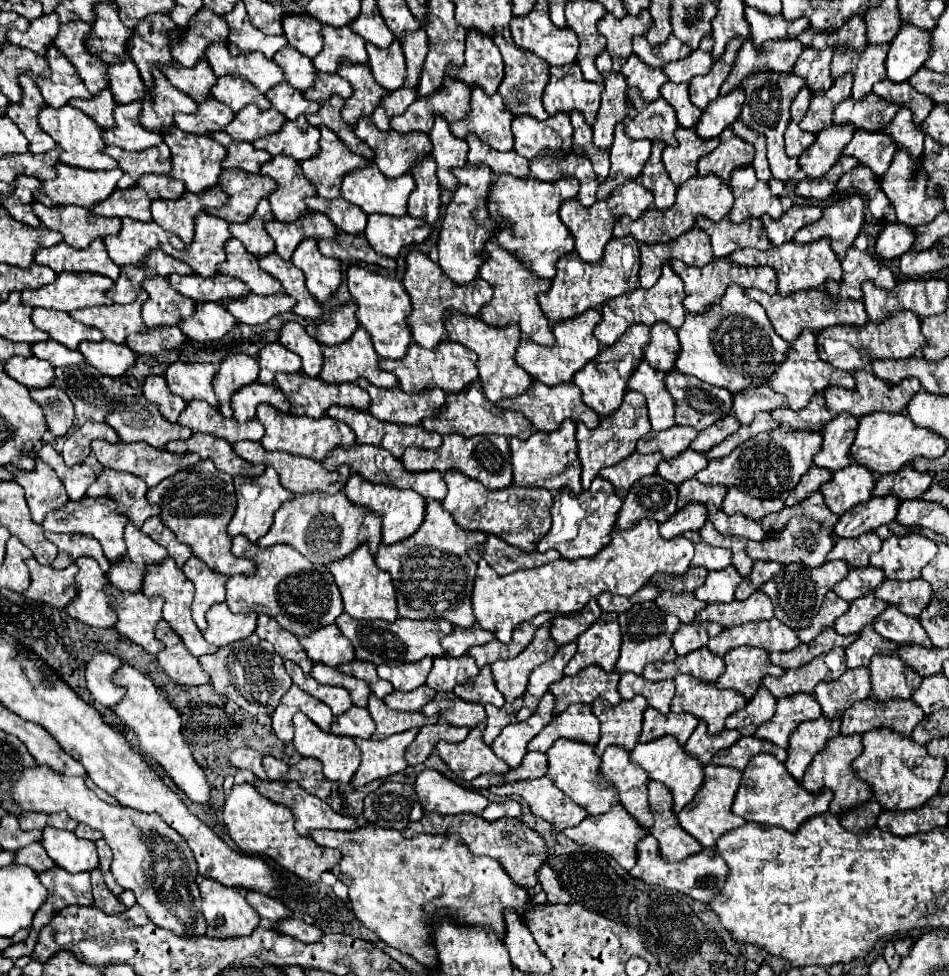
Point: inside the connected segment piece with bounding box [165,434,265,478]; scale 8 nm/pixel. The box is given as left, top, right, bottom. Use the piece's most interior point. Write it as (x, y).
(207, 446)

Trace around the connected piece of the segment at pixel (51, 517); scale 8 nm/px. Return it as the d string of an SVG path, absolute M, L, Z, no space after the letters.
M83 498L81 502L67 502L61 510L47 514L43 528L47 532L61 532L61 534L87 534L95 538L105 552L105 558L111 564L117 564L121 556L125 554L125 540L123 540L123 530L125 524L129 522L123 514L117 514L115 502L111 498Z

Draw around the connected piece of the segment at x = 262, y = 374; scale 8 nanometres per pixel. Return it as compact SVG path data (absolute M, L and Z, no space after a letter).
M279 342L267 344L259 354L259 382L261 384L275 384L277 372L287 374L299 374L301 372L301 358L283 348Z

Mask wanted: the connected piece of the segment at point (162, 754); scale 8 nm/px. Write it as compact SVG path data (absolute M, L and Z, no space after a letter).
M121 666L113 674L113 684L123 686L127 692L119 704L115 704L111 710L117 714L117 718L135 732L141 744L141 752L151 758L155 764L159 764L165 774L187 794L193 802L207 802L209 800L209 784L205 778L205 772L191 756L191 750L187 742L181 736L181 718L177 710L157 692L155 684L141 674L133 666Z

